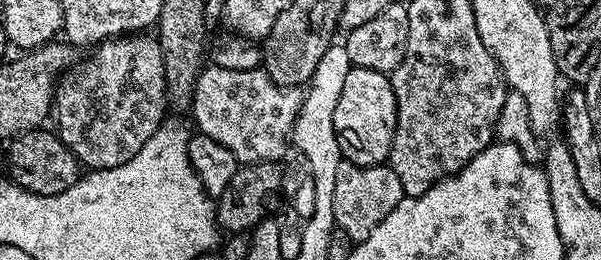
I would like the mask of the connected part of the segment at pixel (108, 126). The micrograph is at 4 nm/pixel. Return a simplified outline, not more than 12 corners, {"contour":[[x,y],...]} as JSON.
{"contour":[[122,35],[56,90],[55,132],[90,170],[166,120],[158,38]]}

